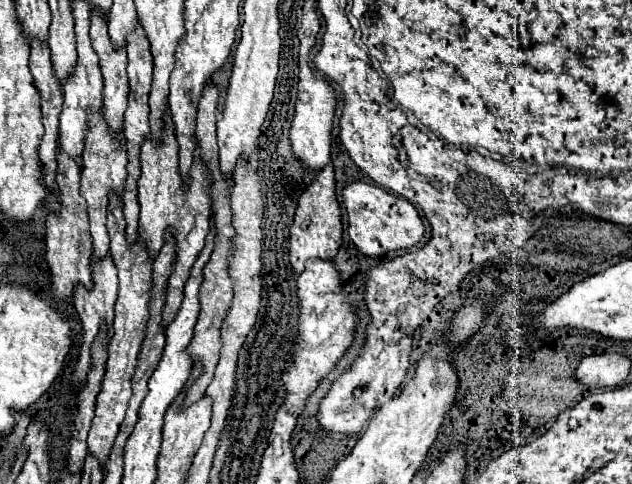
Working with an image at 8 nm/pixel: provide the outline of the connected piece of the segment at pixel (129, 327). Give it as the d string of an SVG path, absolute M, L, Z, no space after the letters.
M118 196L110 198L108 206L108 236L110 236L110 258L114 266L118 268L120 278L120 290L116 300L116 318L114 318L114 338L108 348L108 360L106 360L106 374L102 380L102 390L96 396L96 416L92 420L92 428L88 432L88 454L98 458L102 468L106 468L106 458L110 454L110 448L114 444L114 438L118 434L118 428L122 424L126 404L130 398L130 378L136 368L136 356L140 352L140 342L144 338L146 328L146 314L148 314L148 298L150 298L150 284L152 284L152 264L146 262L146 250L138 244L138 240L128 246L124 236L124 216L122 216L122 200Z

